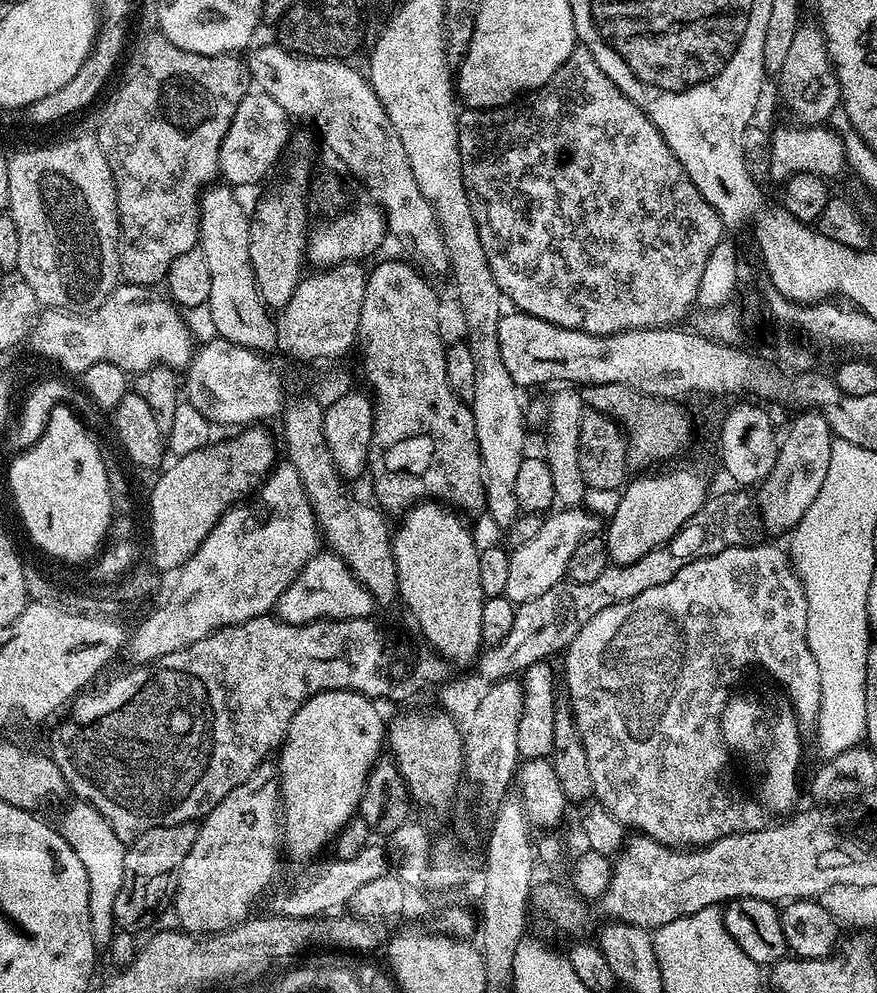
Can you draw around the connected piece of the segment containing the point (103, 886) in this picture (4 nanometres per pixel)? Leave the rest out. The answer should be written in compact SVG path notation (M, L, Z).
M76 802L76 805L58 824L64 841L78 854L82 866L86 866L86 878L90 878L90 926L97 946L111 945L116 919L114 918L114 898L118 898L118 890L124 885L124 853L125 841L114 834L110 822L97 808L87 802Z

